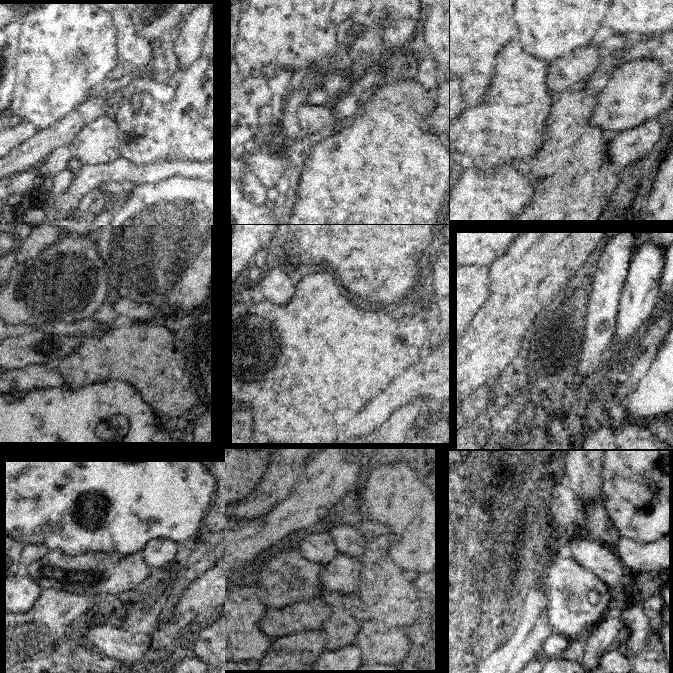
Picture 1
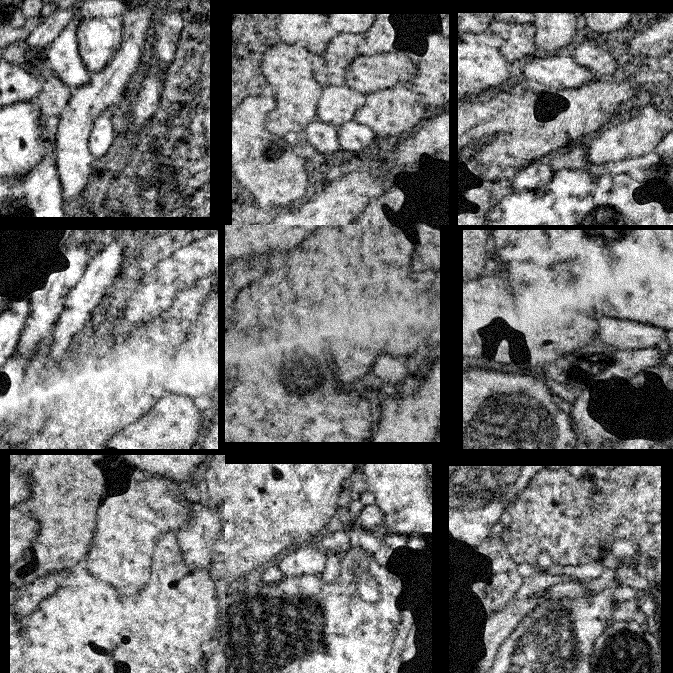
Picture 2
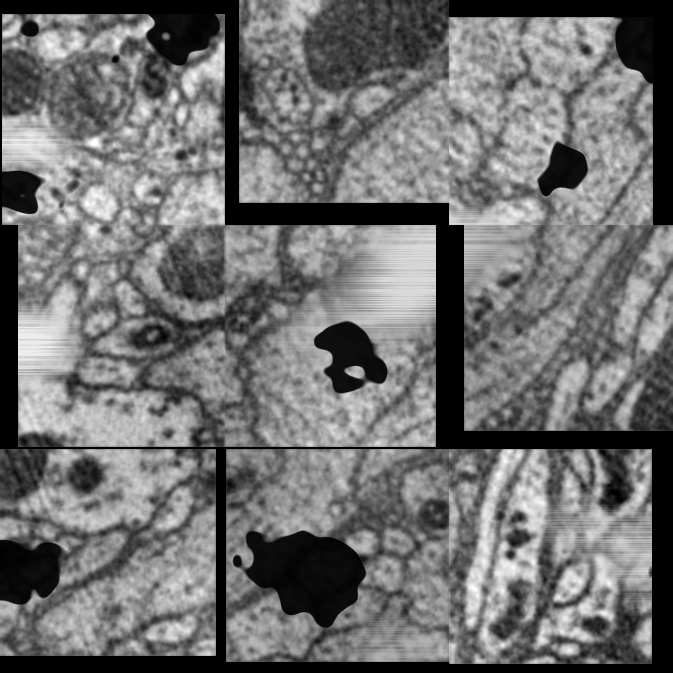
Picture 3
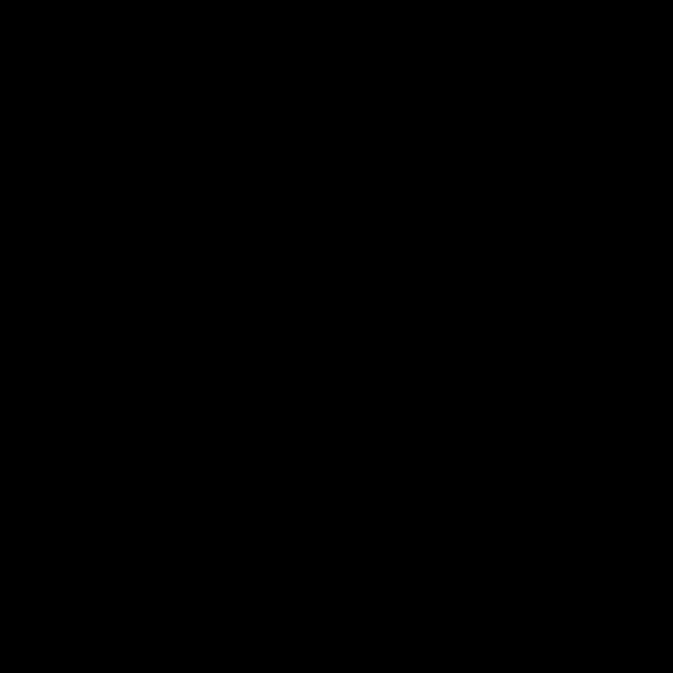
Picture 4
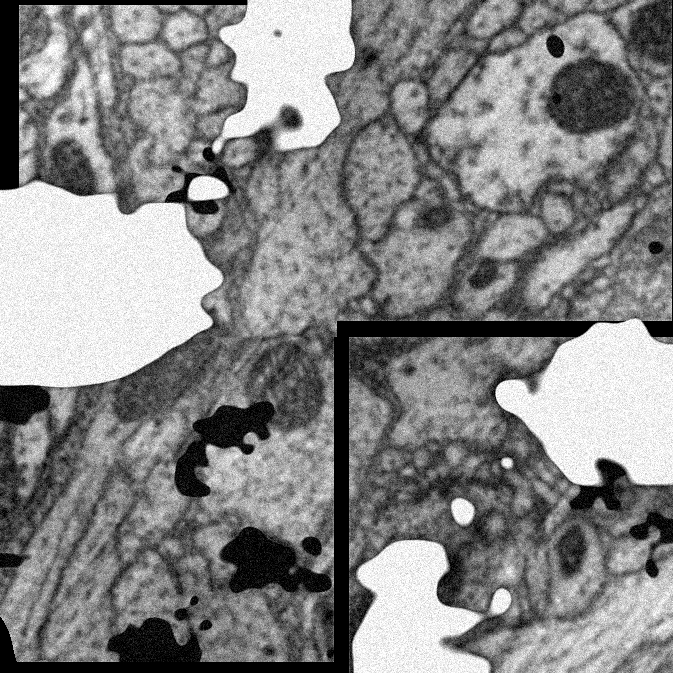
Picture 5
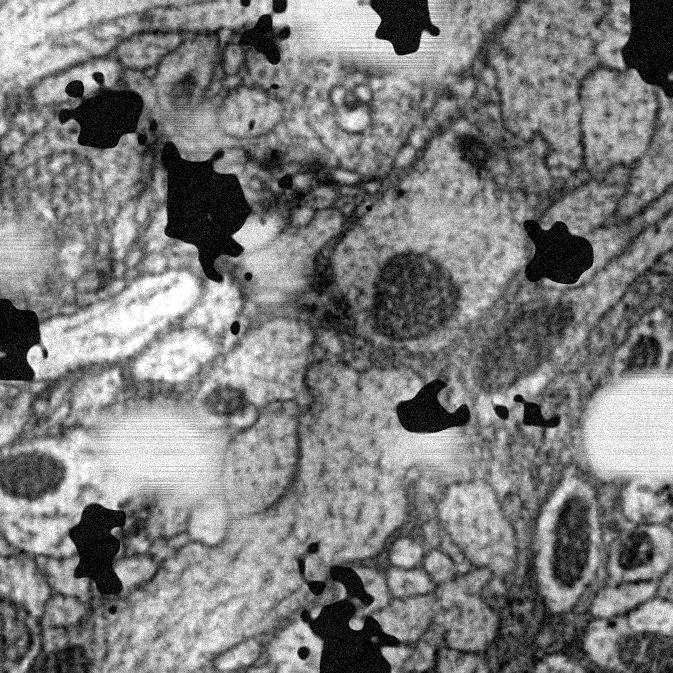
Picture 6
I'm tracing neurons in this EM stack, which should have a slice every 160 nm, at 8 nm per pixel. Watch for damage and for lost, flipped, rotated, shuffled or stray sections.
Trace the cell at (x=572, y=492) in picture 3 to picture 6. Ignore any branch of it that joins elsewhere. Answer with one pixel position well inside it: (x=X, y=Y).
(x=655, y=496)

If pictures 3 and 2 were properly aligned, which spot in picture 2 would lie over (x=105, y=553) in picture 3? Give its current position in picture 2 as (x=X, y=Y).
(x=589, y=148)

